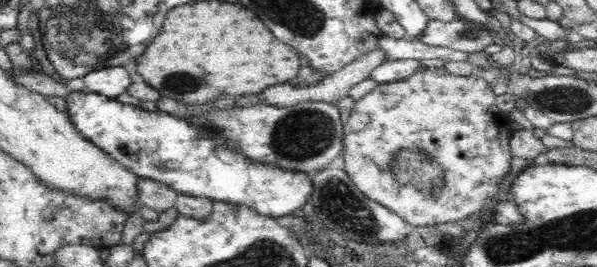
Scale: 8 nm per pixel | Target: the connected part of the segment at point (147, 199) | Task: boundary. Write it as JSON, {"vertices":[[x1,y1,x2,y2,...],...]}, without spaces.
{"vertices":[[142,177,137,178,137,193,141,204,159,213,173,207,178,194,175,188,165,183]]}

